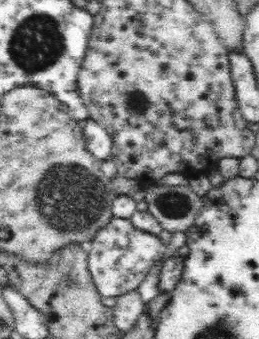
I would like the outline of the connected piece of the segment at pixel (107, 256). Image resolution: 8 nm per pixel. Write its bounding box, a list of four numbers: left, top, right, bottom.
[88,216,165,297]

